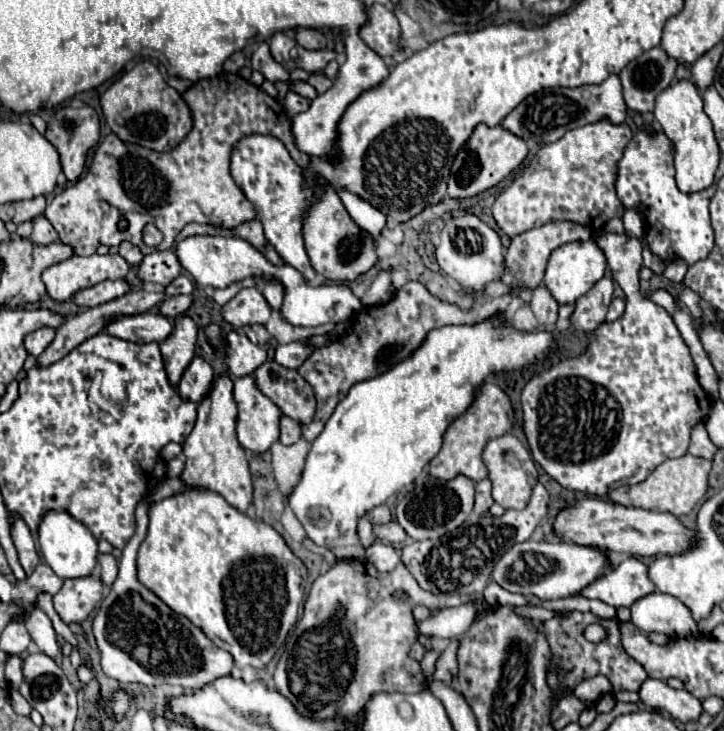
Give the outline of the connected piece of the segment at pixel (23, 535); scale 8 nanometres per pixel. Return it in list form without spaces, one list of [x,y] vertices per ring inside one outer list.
[[[11,514],[11,516],[13,516],[13,522],[11,522],[11,538],[13,538],[13,544],[17,548],[21,566],[25,570],[25,574],[29,576],[29,574],[33,574],[33,570],[41,562],[41,558],[37,554],[35,538],[33,538],[29,526],[17,514]]]

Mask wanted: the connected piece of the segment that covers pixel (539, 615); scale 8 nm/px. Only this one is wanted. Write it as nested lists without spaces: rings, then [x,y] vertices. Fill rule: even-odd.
[[[517,606],[517,612],[521,612],[521,616],[525,616],[527,620],[533,622],[545,622],[549,618],[553,618],[553,614],[567,614],[567,612],[551,612],[539,606]]]

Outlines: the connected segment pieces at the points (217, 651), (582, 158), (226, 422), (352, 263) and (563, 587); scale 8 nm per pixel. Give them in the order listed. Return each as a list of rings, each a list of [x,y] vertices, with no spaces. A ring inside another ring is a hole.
[[[143,500],[137,506],[137,512],[135,512],[137,530],[135,530],[133,538],[127,542],[127,546],[123,548],[123,556],[119,560],[119,574],[117,574],[107,598],[101,600],[97,616],[93,618],[93,628],[91,630],[93,630],[95,642],[97,642],[99,652],[101,652],[101,668],[109,678],[115,678],[121,684],[147,684],[147,686],[175,684],[175,686],[183,686],[183,688],[201,688],[201,686],[213,682],[215,678],[219,678],[223,674],[231,674],[233,658],[227,650],[215,646],[185,616],[181,616],[173,610],[171,610],[171,616],[169,616],[169,606],[139,582],[135,560],[137,560],[137,550],[139,550],[139,546],[141,546],[141,542],[145,540],[145,534],[147,534],[147,524],[149,524],[147,510],[149,510],[149,506]]]
[[[599,120],[573,128],[557,142],[545,144],[527,170],[497,196],[493,218],[499,228],[513,238],[551,220],[571,220],[589,230],[603,230],[611,218],[621,218],[625,208],[615,194],[615,172],[631,136],[629,124]]]
[[[227,374],[215,376],[211,390],[197,404],[195,428],[183,442],[183,454],[187,456],[187,462],[181,472],[181,480],[185,484],[197,484],[197,488],[217,492],[233,508],[245,512],[249,502],[253,500],[253,486],[245,452],[237,442],[235,424],[237,424],[237,406],[233,404],[233,382]]]
[[[319,182],[319,184],[325,186],[325,192],[307,210],[307,216],[303,220],[303,236],[305,236],[307,254],[311,258],[315,272],[325,276],[327,280],[337,280],[337,282],[357,280],[377,262],[373,238],[351,220],[337,192],[333,192],[333,188],[327,186],[325,182]]]
[[[527,540],[515,544],[501,560],[495,564],[493,580],[499,582],[509,592],[517,594],[535,594],[543,600],[559,600],[567,596],[575,596],[581,588],[589,586],[597,580],[607,566],[607,552],[593,546],[579,546],[571,542],[537,542]]]

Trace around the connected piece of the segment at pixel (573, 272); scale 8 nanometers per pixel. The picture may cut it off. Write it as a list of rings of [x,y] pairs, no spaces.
[[[595,234],[585,240],[585,242],[569,242],[559,246],[557,250],[551,252],[549,264],[547,264],[547,272],[545,272],[545,286],[551,290],[551,294],[555,296],[555,300],[559,304],[573,304],[577,298],[581,298],[597,280],[603,278],[605,274],[605,266],[607,266],[607,258],[603,254],[603,250],[597,246],[595,242]]]

